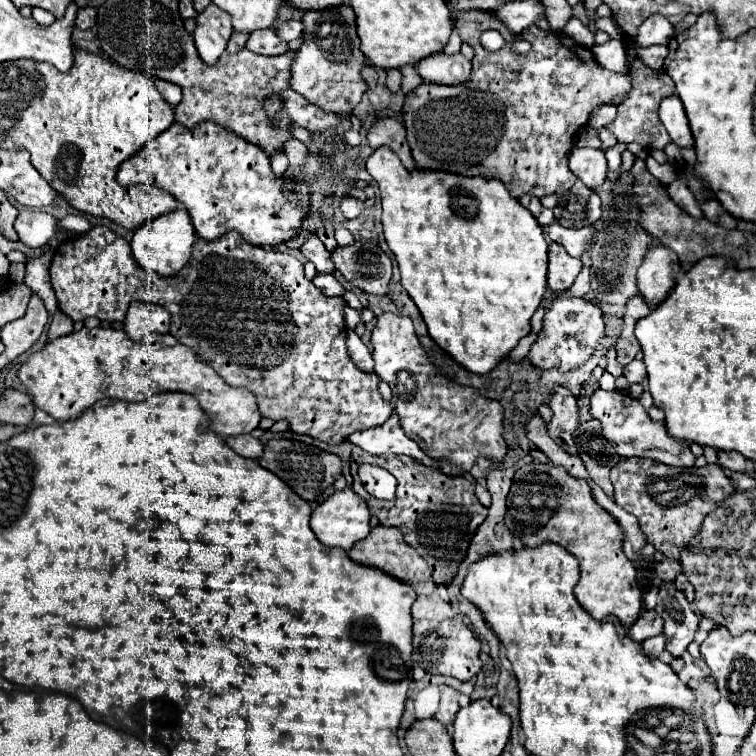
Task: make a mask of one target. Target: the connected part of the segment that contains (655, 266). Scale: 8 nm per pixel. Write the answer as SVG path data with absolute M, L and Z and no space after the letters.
M651 244L643 256L643 262L637 270L639 292L649 304L657 304L669 294L681 274L681 266L677 254L663 246Z

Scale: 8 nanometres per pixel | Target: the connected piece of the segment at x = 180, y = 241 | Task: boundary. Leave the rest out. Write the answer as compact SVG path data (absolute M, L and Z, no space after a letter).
M179 208L165 216L159 216L157 220L149 220L149 224L143 224L141 228L135 230L135 236L131 240L133 256L147 272L167 276L167 274L177 274L187 264L191 256L191 244L195 242L193 224L187 214L189 212L185 212L185 208Z

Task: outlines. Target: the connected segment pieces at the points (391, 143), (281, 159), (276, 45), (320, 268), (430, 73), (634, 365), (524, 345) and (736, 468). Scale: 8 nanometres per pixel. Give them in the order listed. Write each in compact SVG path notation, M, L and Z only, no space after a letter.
M379 118L373 122L373 126L367 132L367 142L371 144L371 148L379 148L379 146L389 146L405 164L407 170L415 168L415 160L411 156L411 148L407 144L407 134L405 134L405 126L395 120L395 118Z
M277 154L277 156L271 156L271 168L275 172L275 176L283 176L285 170L287 170L287 156L285 154Z
M265 28L265 30L253 32L249 36L245 48L255 52L255 54L261 54L261 56L279 56L279 54L285 54L289 50L287 42L277 38L275 28Z
M315 232L309 234L307 242L301 246L301 252L303 252L303 256L305 256L307 260L311 260L311 262L315 264L317 272L329 272L329 274L335 272L335 266L333 266L333 262L331 262L331 254L329 254L329 250L323 246L323 242L317 238Z
M435 54L433 60L421 60L417 64L417 72L421 74L423 82L435 84L461 84L469 76L461 76L461 54Z
M633 360L629 366L623 368L623 376L629 380L629 382L641 382L645 378L645 364L641 360Z
M530 333L527 336L523 337L518 345L510 352L509 354L509 359L519 359L522 357L526 357L527 354L529 353L531 344L535 342L537 339L537 334L535 333Z
M719 450L717 452L719 456L719 464L731 472L743 472L745 470L745 462L747 458L741 456L739 452L725 452L725 450Z

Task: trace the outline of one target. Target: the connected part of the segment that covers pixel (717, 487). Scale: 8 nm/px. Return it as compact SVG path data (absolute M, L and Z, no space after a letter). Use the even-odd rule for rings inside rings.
M637 458L619 462L617 466L613 466L611 472L611 482L615 486L615 502L629 514L637 516L647 542L673 560L681 560L681 552L697 536L701 520L705 520L705 516L713 512L713 508L723 504L735 492L731 478L719 464L707 464L703 468L697 468L697 476L691 470L687 474L685 472L687 470L673 470L665 464ZM667 472L679 472L679 474L677 478L673 478ZM683 476L691 478L689 486L683 480Z

